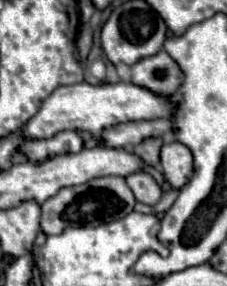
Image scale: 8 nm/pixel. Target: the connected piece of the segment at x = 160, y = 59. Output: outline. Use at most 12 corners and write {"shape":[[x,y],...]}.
{"shape":[[166,50],[132,64],[132,82],[174,94],[182,70]]}

